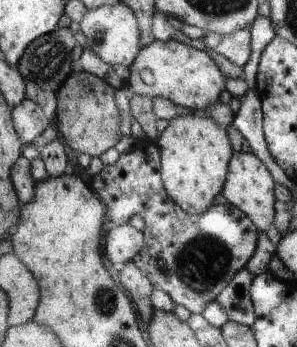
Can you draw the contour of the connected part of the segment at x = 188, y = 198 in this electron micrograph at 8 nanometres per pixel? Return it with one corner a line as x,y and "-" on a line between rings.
196,111
192,115
171,120
164,131
160,133
156,146
161,154
160,170
167,193
188,213
193,215
206,213
213,205
214,198
223,192
227,174
230,172
232,148
230,148
228,134
224,132
224,128
211,118
205,117
202,111

